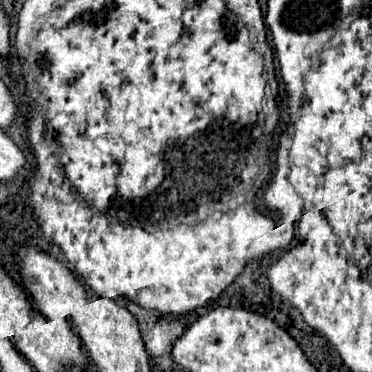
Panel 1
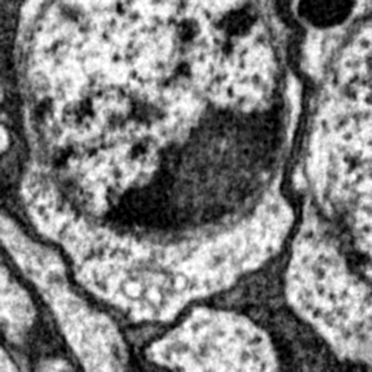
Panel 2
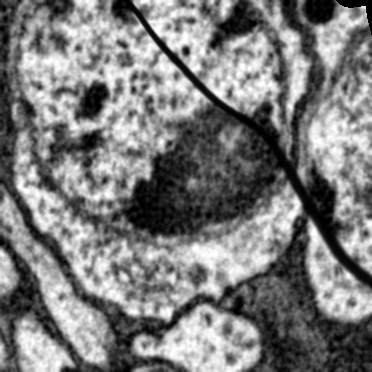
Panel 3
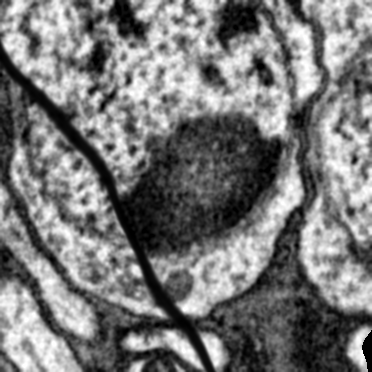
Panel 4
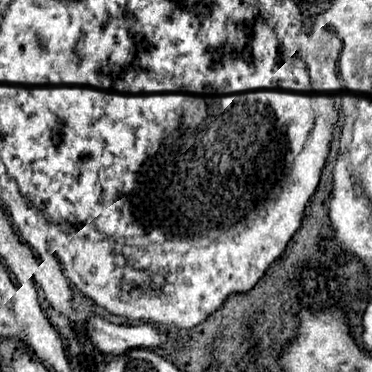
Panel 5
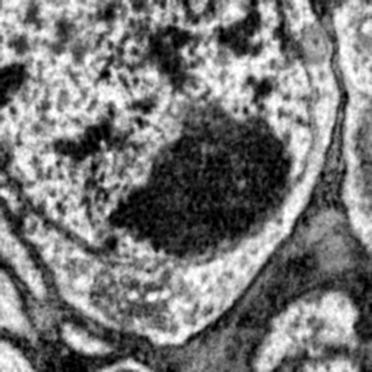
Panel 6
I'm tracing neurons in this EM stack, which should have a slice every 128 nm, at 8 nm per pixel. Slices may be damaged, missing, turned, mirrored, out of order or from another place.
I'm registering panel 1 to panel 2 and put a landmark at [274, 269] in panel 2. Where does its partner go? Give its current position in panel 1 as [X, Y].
[283, 266]

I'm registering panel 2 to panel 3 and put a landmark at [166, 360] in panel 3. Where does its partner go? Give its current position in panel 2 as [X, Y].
[161, 365]

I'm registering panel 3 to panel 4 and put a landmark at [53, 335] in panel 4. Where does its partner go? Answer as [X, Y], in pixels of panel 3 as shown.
[49, 336]

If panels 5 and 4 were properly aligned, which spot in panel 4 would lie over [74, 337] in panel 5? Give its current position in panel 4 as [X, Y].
[78, 342]

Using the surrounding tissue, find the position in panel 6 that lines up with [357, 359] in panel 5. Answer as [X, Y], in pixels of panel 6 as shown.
[351, 368]

